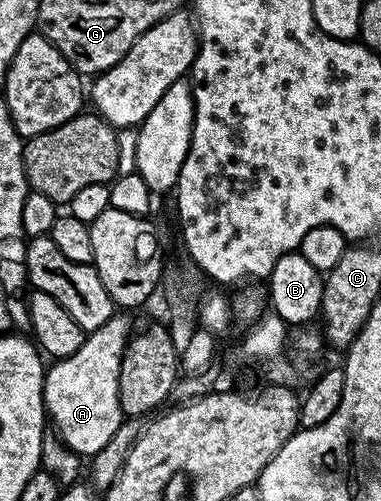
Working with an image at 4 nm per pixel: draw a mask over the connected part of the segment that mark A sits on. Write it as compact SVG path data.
M116 314L104 326L100 326L96 331L89 333L86 341L72 354L63 360L54 360L45 369L42 381L42 401L46 404L46 414L53 431L58 433L60 439L77 452L83 458L95 456L112 439L112 434L121 426L124 419L120 398L118 397L118 383L120 382L120 362L126 349L126 344L130 341L132 327L126 314Z

